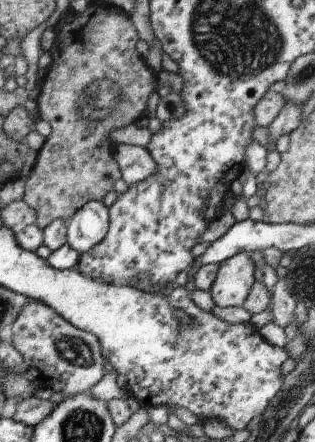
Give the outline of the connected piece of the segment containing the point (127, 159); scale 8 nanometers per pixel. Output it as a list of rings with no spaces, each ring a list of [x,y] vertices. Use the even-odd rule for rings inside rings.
[[[114,143],[112,158],[120,171],[120,178],[128,185],[145,179],[156,170],[148,151],[138,145]]]

